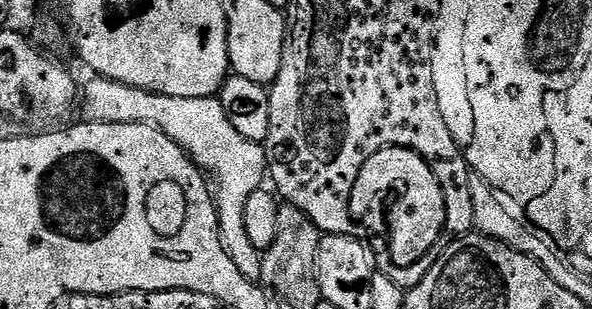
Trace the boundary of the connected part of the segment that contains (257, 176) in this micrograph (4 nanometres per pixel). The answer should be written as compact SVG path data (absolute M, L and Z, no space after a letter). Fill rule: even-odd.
M93 76L90 79L90 82L86 86L84 83L83 86L86 119L107 124L154 126L162 130L168 138L175 140L179 148L189 152L190 158L208 175L215 187L221 246L227 256L231 256L235 268L239 268L239 272L247 276L247 280L260 283L262 251L257 250L247 237L243 212L247 205L247 196L262 189L264 182L261 181L266 181L267 178L264 145L260 142L249 142L247 136L242 136L232 126L231 120L227 120L227 112L223 112L220 97L163 96L147 92L143 88L119 84L110 78Z

